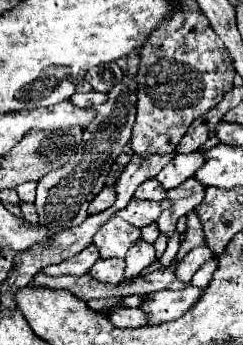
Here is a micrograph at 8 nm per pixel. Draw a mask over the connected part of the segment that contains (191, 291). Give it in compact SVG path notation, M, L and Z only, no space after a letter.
M189 285L181 291L161 289L157 293L143 295L139 309L147 315L147 327L179 319L189 309L189 305L197 301L197 293L201 293L201 289Z

